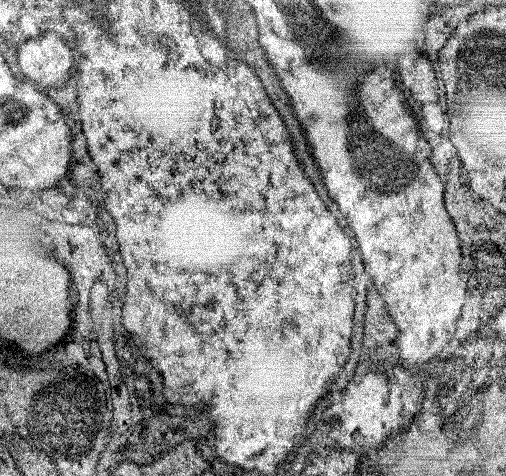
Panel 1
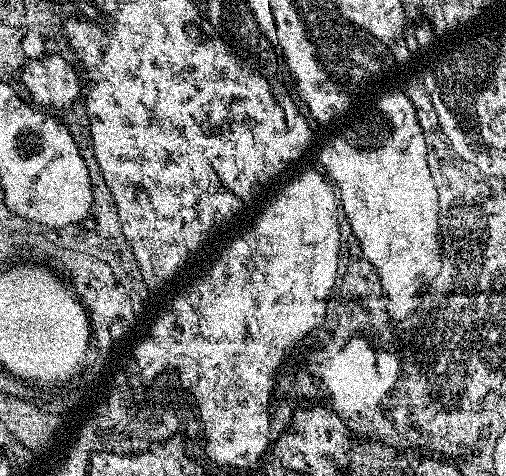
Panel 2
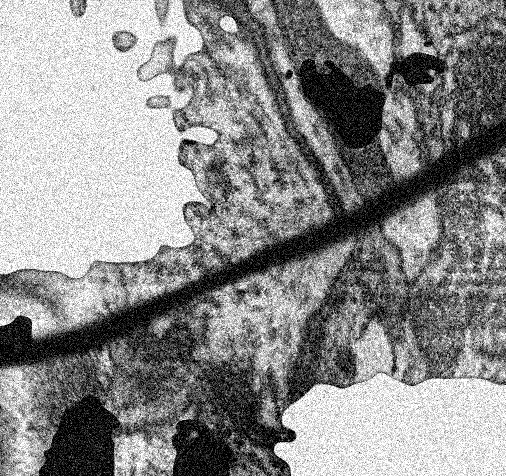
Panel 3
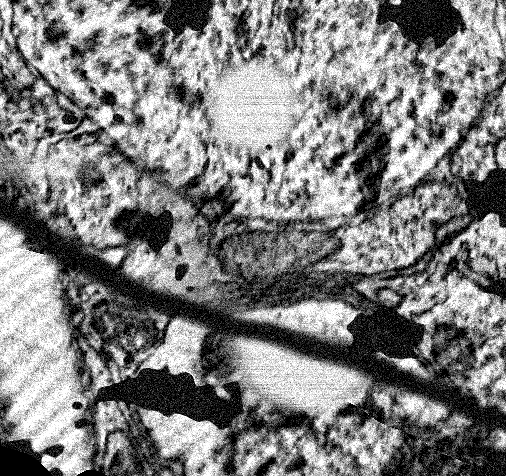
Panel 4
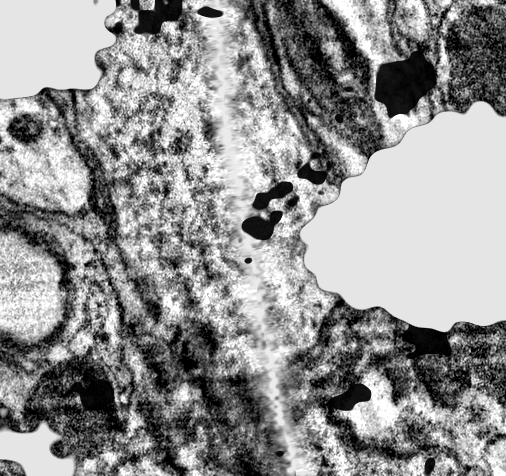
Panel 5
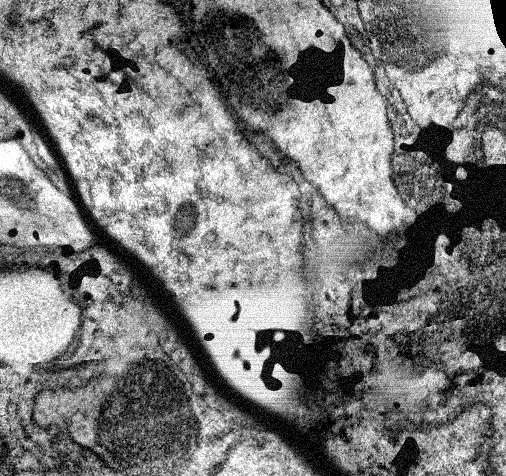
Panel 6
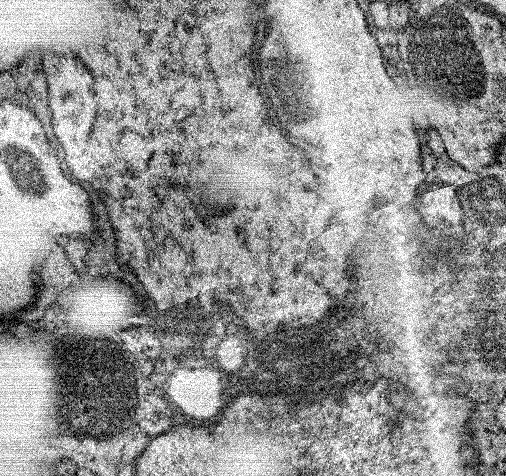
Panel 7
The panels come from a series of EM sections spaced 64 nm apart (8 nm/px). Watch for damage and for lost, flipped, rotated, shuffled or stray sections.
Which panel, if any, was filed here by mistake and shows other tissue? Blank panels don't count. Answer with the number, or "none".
4

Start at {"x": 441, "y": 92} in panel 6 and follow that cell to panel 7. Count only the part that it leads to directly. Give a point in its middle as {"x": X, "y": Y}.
{"x": 474, "y": 79}

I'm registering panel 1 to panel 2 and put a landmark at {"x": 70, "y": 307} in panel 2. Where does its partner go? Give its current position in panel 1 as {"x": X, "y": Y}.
{"x": 55, "y": 274}

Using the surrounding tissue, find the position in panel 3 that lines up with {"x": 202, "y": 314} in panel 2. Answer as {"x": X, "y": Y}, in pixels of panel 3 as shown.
{"x": 212, "y": 300}

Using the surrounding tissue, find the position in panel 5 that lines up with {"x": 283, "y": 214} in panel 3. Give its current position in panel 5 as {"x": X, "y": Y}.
{"x": 262, "y": 169}

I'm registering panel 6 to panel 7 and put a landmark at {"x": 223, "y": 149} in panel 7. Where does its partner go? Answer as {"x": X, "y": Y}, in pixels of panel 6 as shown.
{"x": 184, "y": 169}

